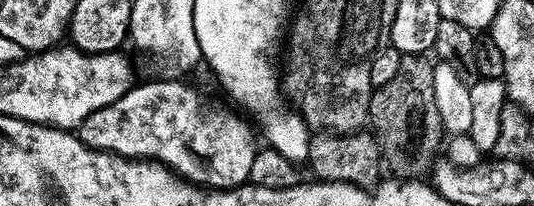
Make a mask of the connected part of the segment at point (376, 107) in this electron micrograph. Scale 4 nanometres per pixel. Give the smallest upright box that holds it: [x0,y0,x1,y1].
[368,55,443,182]

